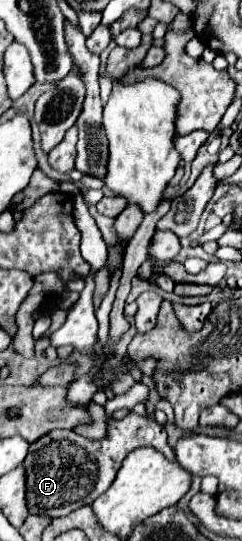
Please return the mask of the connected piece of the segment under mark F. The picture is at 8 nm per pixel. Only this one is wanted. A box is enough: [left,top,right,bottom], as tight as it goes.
[23,414,175,518]

